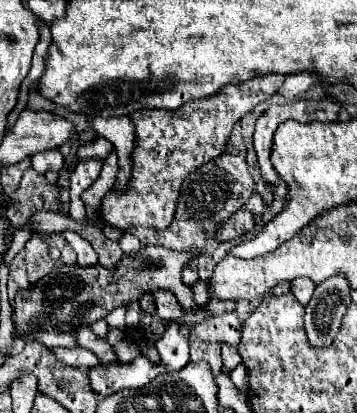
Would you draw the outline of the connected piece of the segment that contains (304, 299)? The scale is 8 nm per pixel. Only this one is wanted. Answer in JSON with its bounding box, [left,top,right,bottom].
[292,277,316,305]

